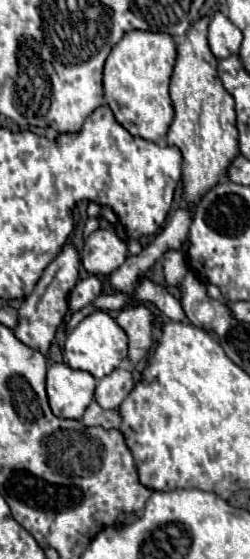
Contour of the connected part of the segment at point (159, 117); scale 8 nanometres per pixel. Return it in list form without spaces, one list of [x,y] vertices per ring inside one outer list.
[[[128,32],[110,52],[104,66],[104,94],[116,120],[132,134],[150,142],[166,136],[174,118],[174,106],[168,96],[168,84],[176,60],[176,44],[172,52],[170,34]]]

